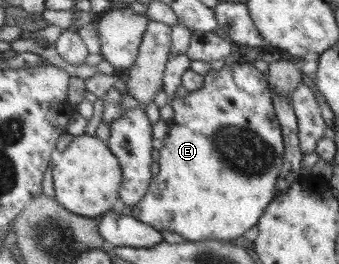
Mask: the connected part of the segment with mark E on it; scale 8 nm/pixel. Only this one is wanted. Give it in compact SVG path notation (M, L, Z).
M234 62L219 70L210 69L202 86L170 102L174 110L169 130L159 150L159 172L152 177L146 195L132 206L134 218L156 230L172 230L189 241L232 241L252 228L276 198L276 177L283 159L283 136L269 90L269 82L253 64Z

